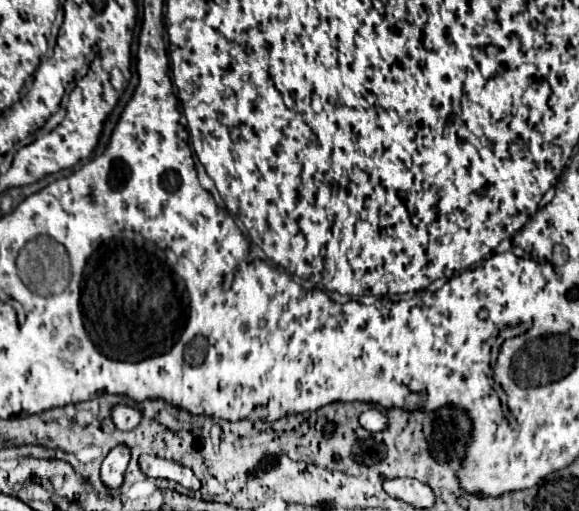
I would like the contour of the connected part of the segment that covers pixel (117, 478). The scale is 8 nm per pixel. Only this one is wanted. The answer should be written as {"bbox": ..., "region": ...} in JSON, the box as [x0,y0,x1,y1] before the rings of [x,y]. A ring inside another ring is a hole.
{"bbox":[100,447,130,489],"region":[[[114,447],[100,467],[100,479],[108,489],[118,489],[124,481],[124,471],[128,467],[130,451],[126,447]]]}

